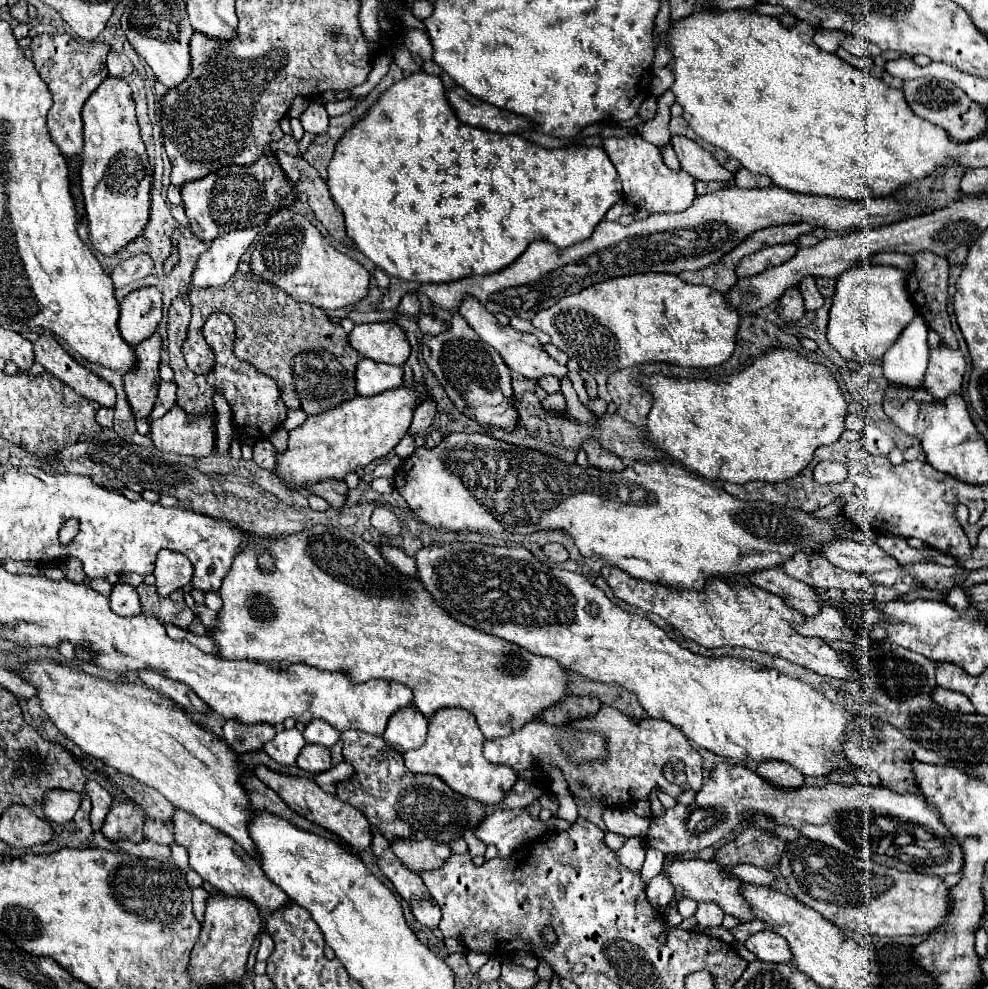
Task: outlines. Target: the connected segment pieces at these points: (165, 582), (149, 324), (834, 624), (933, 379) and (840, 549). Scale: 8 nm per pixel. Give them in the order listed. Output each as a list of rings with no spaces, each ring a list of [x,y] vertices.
[[[160,550],[156,558],[156,592],[160,596],[168,596],[170,592],[186,586],[192,580],[192,564],[184,554],[172,550]]]
[[[148,286],[130,292],[120,302],[120,320],[122,326],[132,326],[134,342],[150,338],[162,320],[162,294],[158,288]]]
[[[824,606],[820,614],[806,618],[804,624],[794,626],[804,636],[814,636],[822,640],[840,640],[840,642],[852,642],[852,636],[856,634],[850,624],[846,624],[846,616],[842,616],[842,608],[836,606]]]
[[[946,346],[932,348],[924,388],[932,394],[934,400],[944,400],[950,394],[960,394],[964,372],[966,362],[960,350],[950,350]]]
[[[834,540],[826,544],[826,548],[822,548],[822,556],[826,556],[832,564],[836,564],[842,570],[862,574],[890,570],[894,568],[894,564],[898,564],[874,542],[856,542],[856,540]]]

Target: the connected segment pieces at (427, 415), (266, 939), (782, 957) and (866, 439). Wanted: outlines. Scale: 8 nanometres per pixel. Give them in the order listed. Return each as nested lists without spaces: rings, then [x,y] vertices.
[[[428,398],[426,402],[422,402],[414,410],[414,420],[412,420],[410,432],[412,434],[418,434],[418,432],[426,430],[434,422],[434,416],[436,416],[436,402],[434,402],[434,398]]]
[[[268,932],[260,934],[260,948],[256,954],[256,960],[266,960],[274,952],[274,940],[268,936]]]
[[[764,930],[758,934],[752,934],[746,940],[746,948],[750,952],[754,952],[760,960],[764,962],[784,962],[784,964],[792,964],[792,952],[790,946],[786,944],[784,936],[778,936],[772,930]]]
[[[866,426],[860,436],[862,436],[864,448],[866,448],[870,454],[882,454],[882,456],[886,456],[886,454],[890,452],[892,440],[890,440],[890,436],[888,436],[886,432],[882,432],[880,428],[876,428],[876,426]]]

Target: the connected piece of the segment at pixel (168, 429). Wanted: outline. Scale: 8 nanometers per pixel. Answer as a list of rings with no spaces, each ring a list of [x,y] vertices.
[[[174,404],[168,414],[150,422],[150,438],[162,452],[204,458],[214,450],[216,442],[214,414],[190,416],[184,408]]]

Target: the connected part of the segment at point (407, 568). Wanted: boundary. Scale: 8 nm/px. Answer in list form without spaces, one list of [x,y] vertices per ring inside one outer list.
[[[380,546],[380,552],[382,552],[382,556],[384,556],[396,570],[400,570],[402,574],[414,576],[414,572],[416,572],[416,560],[410,558],[410,556],[406,556],[404,550],[392,548],[392,546]]]

